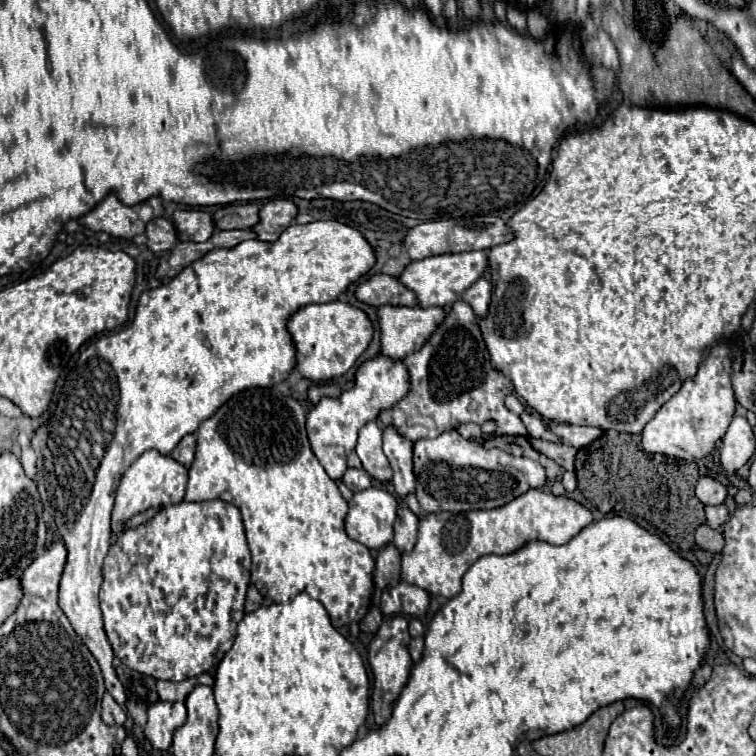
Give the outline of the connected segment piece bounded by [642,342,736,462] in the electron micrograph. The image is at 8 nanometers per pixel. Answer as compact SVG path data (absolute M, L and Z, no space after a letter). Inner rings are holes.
M716 344L698 366L694 378L686 380L678 394L674 394L658 414L644 426L642 448L648 454L662 454L668 458L696 462L716 448L716 442L726 432L734 416L736 400L730 384L730 344Z

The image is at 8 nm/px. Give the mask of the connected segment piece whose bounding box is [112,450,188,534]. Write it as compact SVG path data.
M148 450L144 452L122 476L120 486L116 490L116 502L114 502L114 510L112 510L112 532L114 534L122 534L126 530L126 522L140 514L146 512L148 508L158 508L164 506L168 502L178 504L182 502L184 490L186 490L186 480L188 480L188 470L174 462L170 456L162 456L156 450Z

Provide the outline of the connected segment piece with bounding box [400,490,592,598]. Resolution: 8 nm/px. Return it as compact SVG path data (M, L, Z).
M528 490L512 502L494 510L474 512L434 512L420 518L418 542L414 550L400 558L402 580L414 584L428 594L452 598L460 592L464 572L486 554L512 554L524 544L540 540L554 546L570 542L584 526L592 522L592 512L582 504L554 496L544 490Z

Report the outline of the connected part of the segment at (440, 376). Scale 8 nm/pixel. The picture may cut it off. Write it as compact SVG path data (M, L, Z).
M454 302L426 344L418 352L408 354L404 364L410 376L410 390L392 408L382 410L380 420L396 426L406 438L414 442L420 438L436 438L442 430L456 428L458 424L484 424L486 420L496 422L494 434L528 434L522 420L504 406L504 398L514 390L514 386L502 372L492 368L476 314L466 302Z

